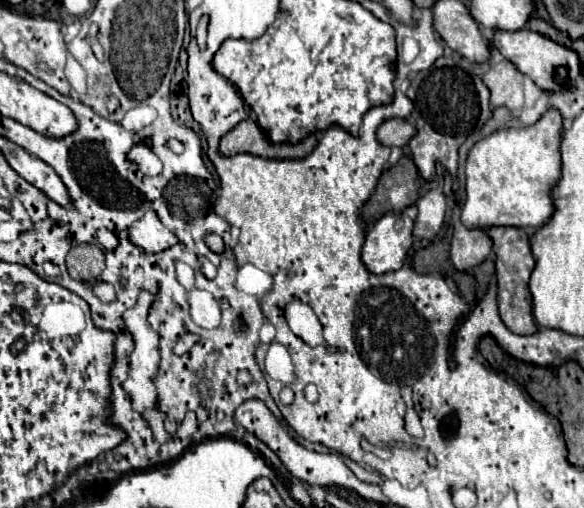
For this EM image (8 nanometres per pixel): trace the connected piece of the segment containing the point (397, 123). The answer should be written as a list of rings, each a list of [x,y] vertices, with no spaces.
[[[389,118],[377,128],[377,140],[389,148],[405,146],[415,132],[417,130],[411,122],[403,120],[403,118]]]

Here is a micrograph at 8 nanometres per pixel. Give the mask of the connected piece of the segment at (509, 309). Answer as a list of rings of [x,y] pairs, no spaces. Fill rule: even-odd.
[[[493,226],[487,228],[487,236],[493,240],[495,252],[495,266],[497,266],[497,300],[499,300],[499,314],[503,324],[515,334],[533,334],[537,324],[531,316],[531,294],[529,294],[529,276],[535,268],[535,258],[531,254],[529,236],[517,228],[503,228]]]

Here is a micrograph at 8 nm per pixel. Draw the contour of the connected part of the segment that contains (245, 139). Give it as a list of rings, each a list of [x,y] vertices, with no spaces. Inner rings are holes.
[[[243,120],[233,130],[229,130],[221,142],[219,152],[221,156],[235,156],[241,152],[249,152],[263,158],[303,158],[307,156],[317,144],[317,136],[311,134],[299,144],[273,144],[257,122]]]

